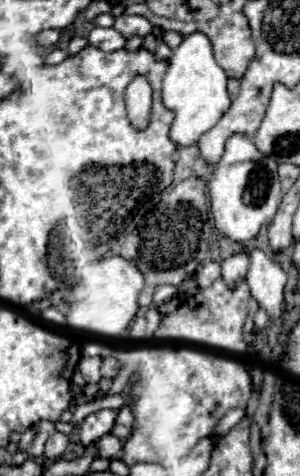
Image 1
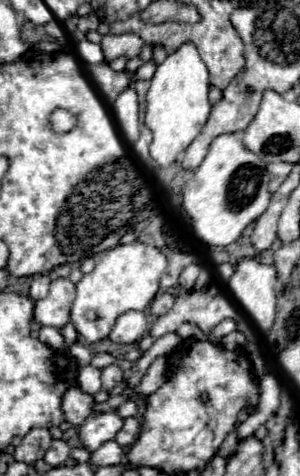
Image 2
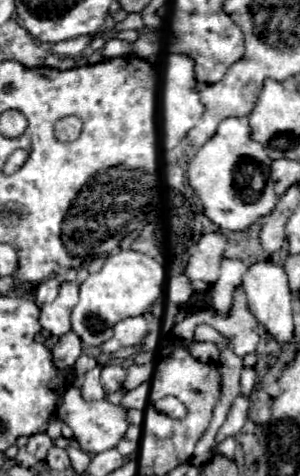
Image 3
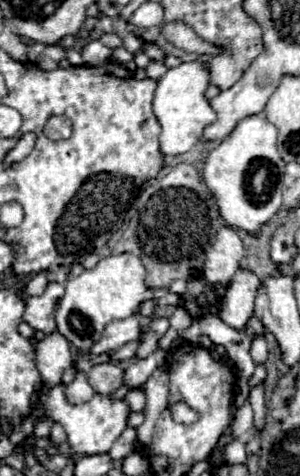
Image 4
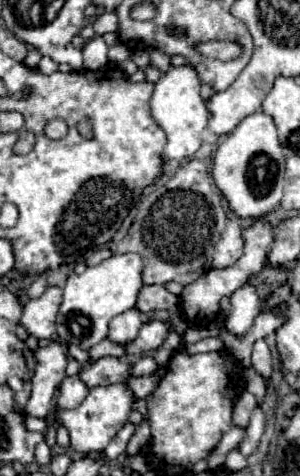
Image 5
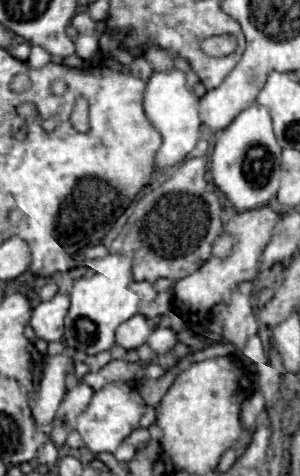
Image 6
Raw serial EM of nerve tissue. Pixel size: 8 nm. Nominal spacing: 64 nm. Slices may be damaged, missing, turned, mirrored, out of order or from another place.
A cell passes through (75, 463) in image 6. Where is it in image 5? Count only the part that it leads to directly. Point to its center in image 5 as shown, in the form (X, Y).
(60, 464)

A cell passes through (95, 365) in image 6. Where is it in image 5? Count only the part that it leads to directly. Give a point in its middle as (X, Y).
(106, 349)

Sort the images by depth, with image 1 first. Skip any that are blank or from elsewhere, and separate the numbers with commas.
1, 2, 3, 4, 5, 6

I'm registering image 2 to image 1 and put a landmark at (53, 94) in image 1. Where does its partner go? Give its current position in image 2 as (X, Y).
(74, 81)

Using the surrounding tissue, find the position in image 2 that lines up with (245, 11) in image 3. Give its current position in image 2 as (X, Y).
(246, 24)

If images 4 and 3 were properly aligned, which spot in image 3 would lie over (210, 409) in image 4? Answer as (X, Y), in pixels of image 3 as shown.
(196, 407)

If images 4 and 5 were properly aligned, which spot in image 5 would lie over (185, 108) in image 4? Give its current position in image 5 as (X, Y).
(189, 107)

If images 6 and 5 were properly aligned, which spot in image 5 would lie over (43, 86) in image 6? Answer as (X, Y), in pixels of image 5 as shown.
(51, 95)

